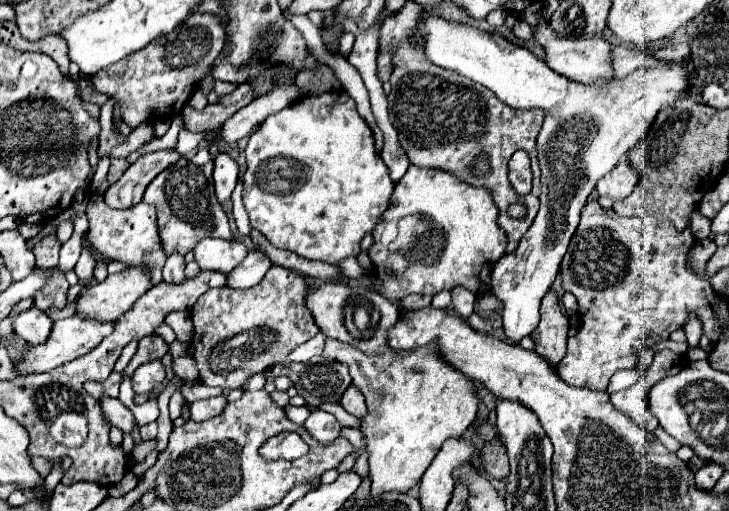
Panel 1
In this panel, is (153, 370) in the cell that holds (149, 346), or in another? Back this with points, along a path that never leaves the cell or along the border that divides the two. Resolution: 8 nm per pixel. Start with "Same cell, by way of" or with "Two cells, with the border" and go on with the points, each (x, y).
Two cells, with the border (132, 376), (133, 372), (135, 372), (135, 370), (141, 364), (147, 363), (149, 360), (152, 359), (156, 359), (156, 357), (159, 357), (161, 359)

